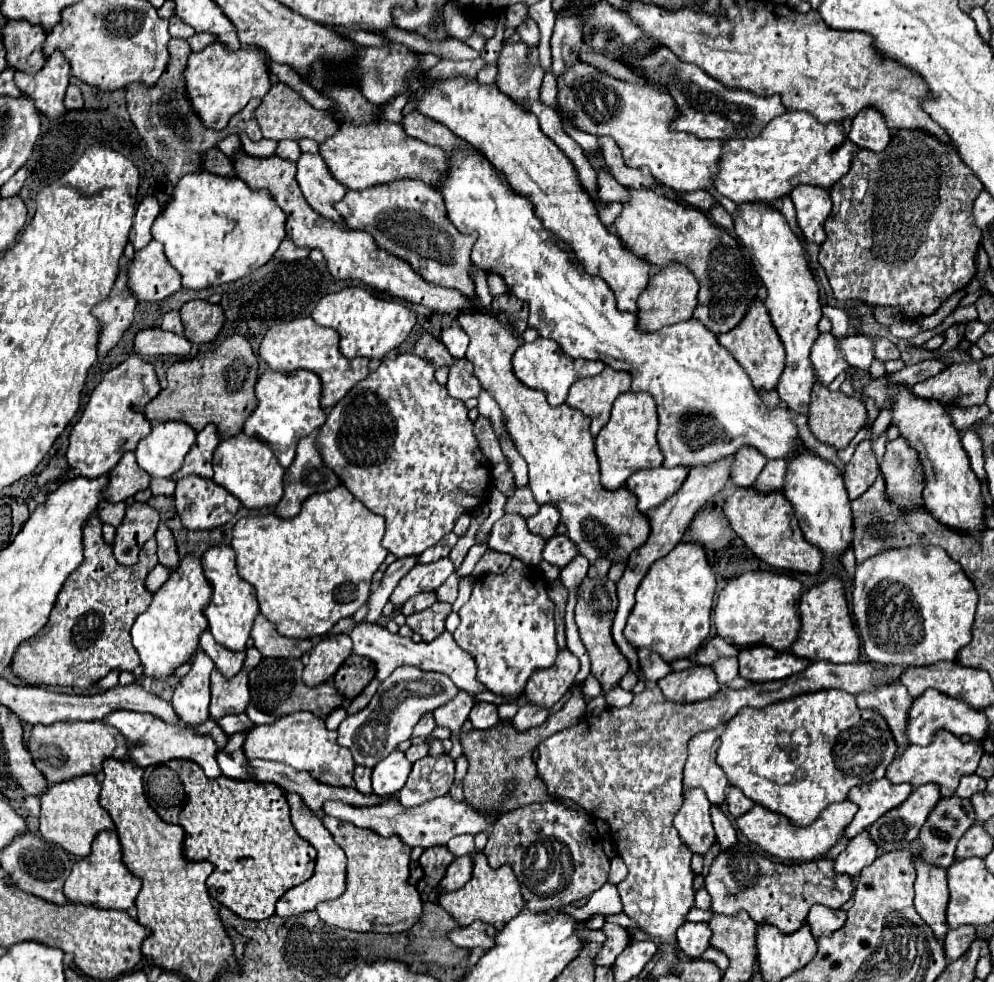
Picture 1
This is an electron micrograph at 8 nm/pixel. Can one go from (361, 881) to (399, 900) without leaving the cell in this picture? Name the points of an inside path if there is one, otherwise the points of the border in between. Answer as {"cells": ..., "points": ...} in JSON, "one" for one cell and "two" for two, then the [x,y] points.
{"cells":"one","points":[[377,901]]}

